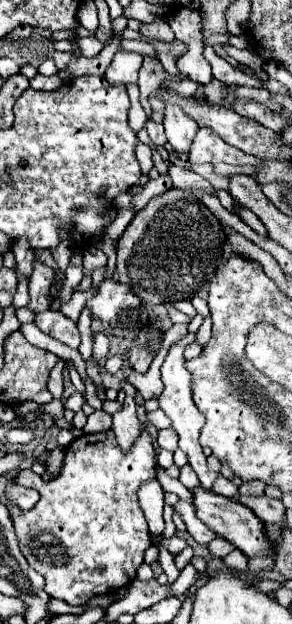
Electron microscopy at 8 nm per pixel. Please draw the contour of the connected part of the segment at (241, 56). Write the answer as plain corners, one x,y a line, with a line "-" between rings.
229,44
224,45
224,47
226,48
228,56
233,57
239,63
250,66
254,71
256,71
258,75
257,77
260,80
265,81
268,79
268,75
263,71
263,69
261,69
264,61
253,51
247,49
240,50
230,46

